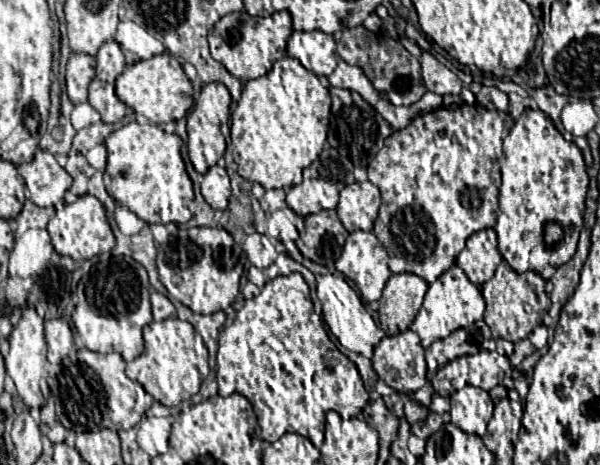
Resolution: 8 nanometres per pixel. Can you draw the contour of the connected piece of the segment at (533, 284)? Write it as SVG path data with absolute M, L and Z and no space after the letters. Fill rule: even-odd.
M506 262L496 268L494 278L482 285L482 296L486 303L484 322L492 330L492 338L504 338L510 342L528 338L528 334L542 324L542 316L550 308L550 300L544 292L544 278L536 272L518 274Z

